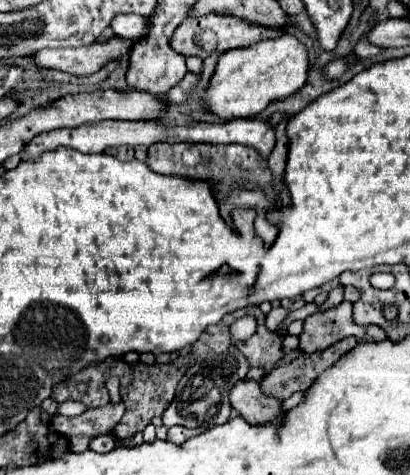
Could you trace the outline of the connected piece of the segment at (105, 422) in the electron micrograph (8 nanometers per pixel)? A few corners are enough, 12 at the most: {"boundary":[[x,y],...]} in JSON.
{"boundary":[[123,403],[87,409],[79,417],[53,415],[55,431],[75,453],[93,435],[109,433],[123,417]]}

